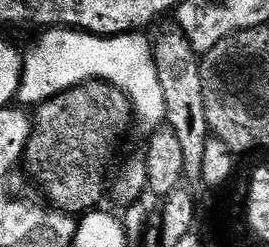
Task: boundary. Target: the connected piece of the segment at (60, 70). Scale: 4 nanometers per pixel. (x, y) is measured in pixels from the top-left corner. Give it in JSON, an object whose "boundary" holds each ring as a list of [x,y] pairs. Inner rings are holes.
{"boundary":[[[66,26],[47,28],[40,42],[23,60],[21,87],[17,102],[24,107],[37,107],[66,90],[75,89],[84,82],[106,81],[120,87],[130,95],[140,125],[154,131],[167,120],[165,99],[158,85],[153,42],[147,34],[121,33],[118,36],[102,37],[86,30]]]}

